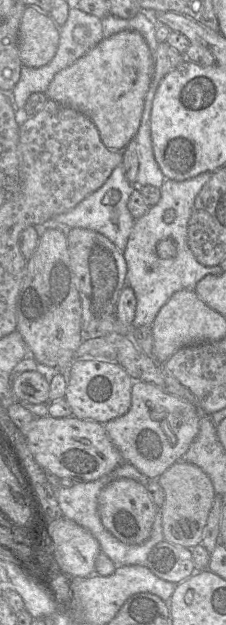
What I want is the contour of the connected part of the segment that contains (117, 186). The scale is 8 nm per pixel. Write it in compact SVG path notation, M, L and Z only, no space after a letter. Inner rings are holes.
M122 163L118 165L102 187L87 196L72 210L56 215L43 223L45 228L60 228L68 232L71 228L84 228L106 236L123 253L135 219L128 210L129 198L135 189L125 177Z

